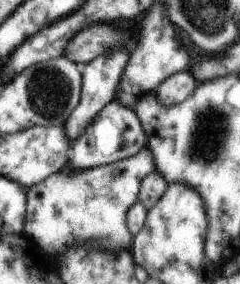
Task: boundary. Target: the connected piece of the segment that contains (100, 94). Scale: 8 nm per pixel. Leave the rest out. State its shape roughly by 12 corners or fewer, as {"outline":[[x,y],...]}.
{"outline":[[128,50],[86,66],[80,104],[64,124],[71,147],[116,100]]}

